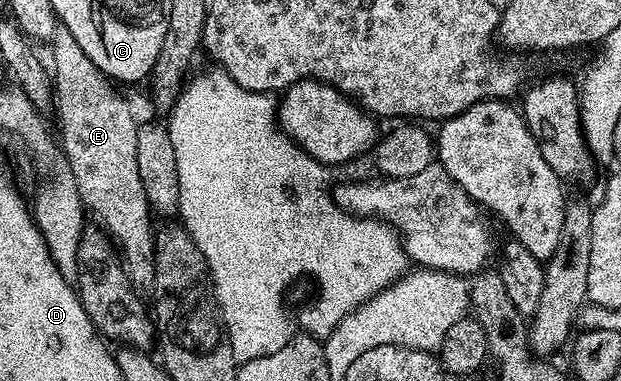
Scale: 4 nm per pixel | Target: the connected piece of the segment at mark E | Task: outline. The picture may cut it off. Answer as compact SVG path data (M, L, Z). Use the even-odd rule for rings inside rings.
M64 28L56 29L53 39L55 46L55 70L53 66L53 106L59 109L59 134L61 149L72 169L73 180L79 189L84 207L96 218L98 225L115 243L119 257L132 286L150 287L155 281L155 230L151 226L152 211L147 204L145 188L141 188L141 176L137 172L137 132L140 123L135 122L131 106L118 94L116 83L102 74L85 56L81 44Z

